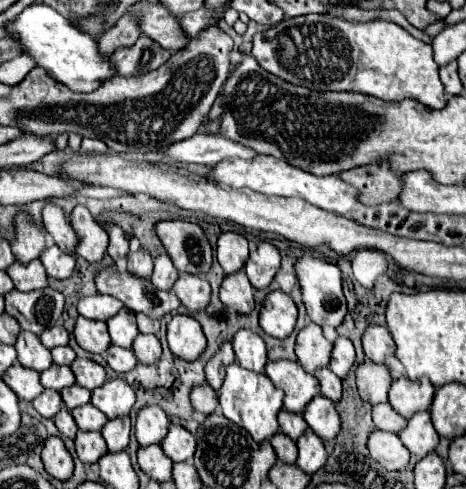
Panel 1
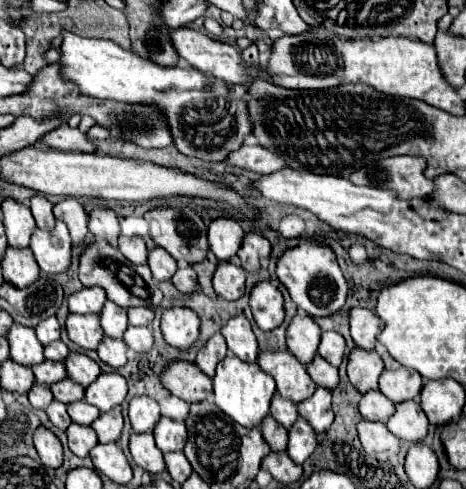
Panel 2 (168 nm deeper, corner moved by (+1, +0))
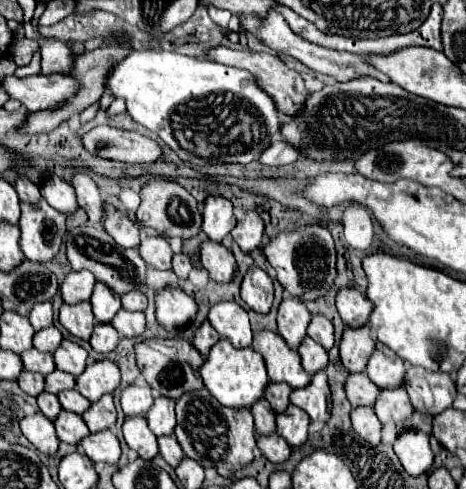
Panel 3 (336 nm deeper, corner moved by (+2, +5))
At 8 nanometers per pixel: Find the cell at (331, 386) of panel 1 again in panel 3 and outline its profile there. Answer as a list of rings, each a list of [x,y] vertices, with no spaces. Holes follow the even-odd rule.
[[[306,337],[298,349],[300,359],[302,359],[302,367],[308,375],[316,375],[318,371],[326,369],[328,365],[328,353],[324,351],[324,347],[320,343],[316,343],[314,339]]]

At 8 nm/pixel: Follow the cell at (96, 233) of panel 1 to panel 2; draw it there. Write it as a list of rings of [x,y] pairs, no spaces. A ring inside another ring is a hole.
[[[65,198],[53,206],[55,218],[63,220],[71,232],[73,244],[81,244],[87,236],[87,212],[75,198]]]

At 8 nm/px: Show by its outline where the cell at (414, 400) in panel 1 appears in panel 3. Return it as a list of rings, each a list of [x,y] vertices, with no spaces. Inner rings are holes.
[[[374,351],[368,361],[368,377],[380,389],[398,389],[406,379],[406,363],[400,357],[386,357],[380,351]]]

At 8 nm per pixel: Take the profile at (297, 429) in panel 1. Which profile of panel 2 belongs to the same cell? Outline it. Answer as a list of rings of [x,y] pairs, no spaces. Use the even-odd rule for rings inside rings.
[[[275,394],[275,398],[271,400],[271,416],[285,428],[291,428],[291,424],[299,418],[297,414],[297,404],[293,404],[287,398],[281,398],[279,394]]]

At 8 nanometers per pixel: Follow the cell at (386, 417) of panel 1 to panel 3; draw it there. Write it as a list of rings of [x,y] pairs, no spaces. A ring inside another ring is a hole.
[[[366,373],[350,375],[346,381],[346,395],[352,407],[374,407],[380,391],[370,383],[370,377]]]

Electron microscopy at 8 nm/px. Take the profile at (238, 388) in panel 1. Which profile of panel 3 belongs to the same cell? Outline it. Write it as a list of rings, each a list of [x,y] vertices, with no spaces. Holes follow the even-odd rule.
[[[220,339],[206,357],[200,375],[204,379],[206,389],[218,399],[220,405],[234,407],[234,409],[250,409],[258,399],[264,397],[268,387],[268,373],[262,355],[258,355],[254,349],[236,349],[230,345],[228,339]]]

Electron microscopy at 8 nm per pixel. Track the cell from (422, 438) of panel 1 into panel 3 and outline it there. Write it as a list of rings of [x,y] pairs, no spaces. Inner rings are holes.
[[[400,387],[396,391],[382,391],[374,405],[374,411],[382,423],[402,425],[402,423],[410,421],[412,413],[414,413],[414,405],[410,403],[406,389]]]

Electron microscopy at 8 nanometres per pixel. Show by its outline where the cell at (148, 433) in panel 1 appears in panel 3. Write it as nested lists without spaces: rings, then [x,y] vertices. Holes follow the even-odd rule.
[[[130,385],[122,391],[120,403],[122,403],[122,411],[128,417],[144,417],[154,403],[152,389],[148,385]]]

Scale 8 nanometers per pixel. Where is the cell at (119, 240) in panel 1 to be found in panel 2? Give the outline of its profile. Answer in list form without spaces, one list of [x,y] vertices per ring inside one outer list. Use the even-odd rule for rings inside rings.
[[[93,208],[89,212],[89,230],[95,238],[103,238],[109,244],[117,244],[119,220],[111,208]]]

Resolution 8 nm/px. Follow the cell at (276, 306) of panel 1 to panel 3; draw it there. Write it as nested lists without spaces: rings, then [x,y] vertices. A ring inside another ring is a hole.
[[[250,267],[242,281],[242,299],[256,313],[266,315],[274,301],[272,279],[260,267]]]

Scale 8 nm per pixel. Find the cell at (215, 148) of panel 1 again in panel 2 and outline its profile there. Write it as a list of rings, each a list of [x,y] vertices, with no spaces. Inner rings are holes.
[[[243,144],[243,148],[239,148],[239,152],[235,152],[227,162],[259,174],[271,174],[285,168],[285,160],[281,156],[267,152],[267,148],[259,144]]]

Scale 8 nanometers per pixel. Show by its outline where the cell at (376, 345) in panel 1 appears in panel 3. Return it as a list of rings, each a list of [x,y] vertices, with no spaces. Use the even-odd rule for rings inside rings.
[[[342,289],[336,297],[336,307],[342,321],[352,329],[368,325],[370,313],[374,309],[370,299],[362,295],[358,289]]]

